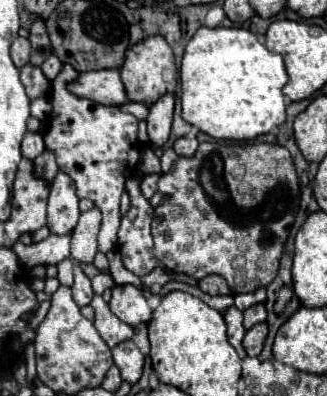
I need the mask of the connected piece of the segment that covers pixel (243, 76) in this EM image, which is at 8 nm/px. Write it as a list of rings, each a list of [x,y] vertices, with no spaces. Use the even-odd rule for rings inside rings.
[[[200,27],[180,63],[182,119],[214,139],[248,141],[286,121],[282,87],[288,75],[282,55],[268,51],[248,29]]]

